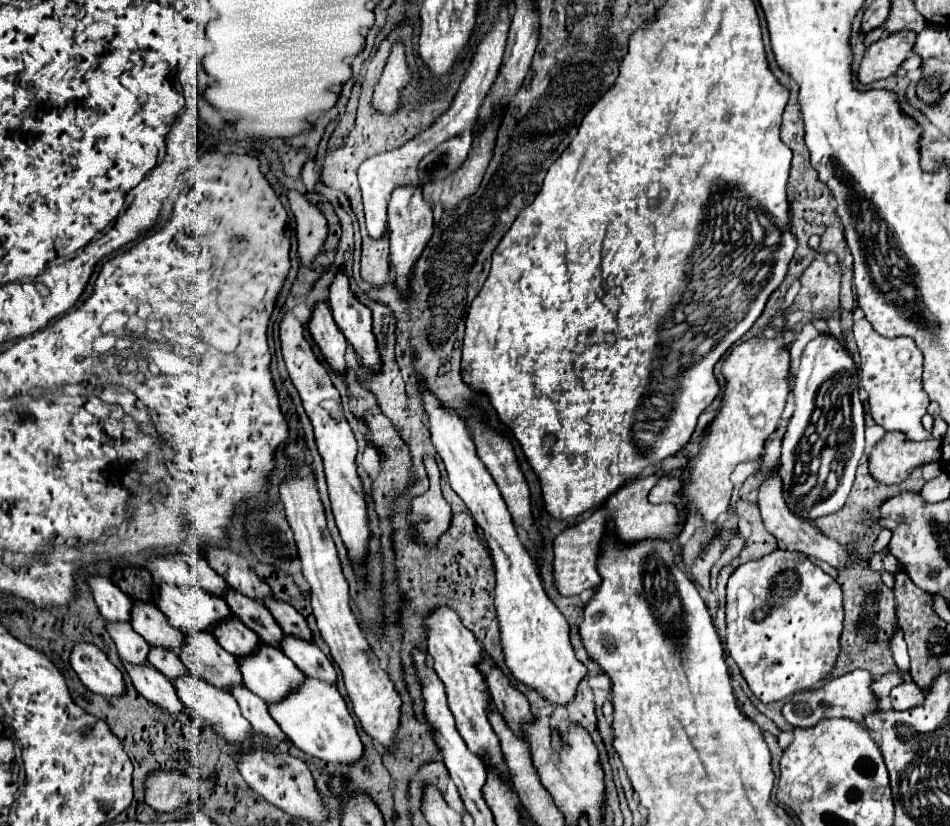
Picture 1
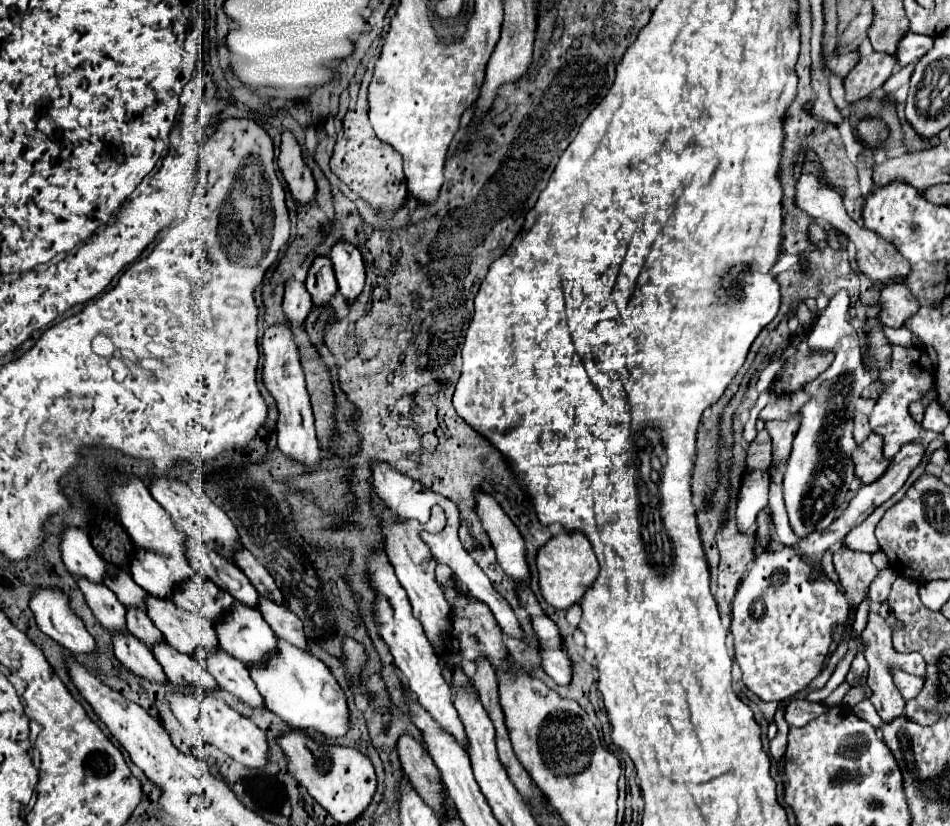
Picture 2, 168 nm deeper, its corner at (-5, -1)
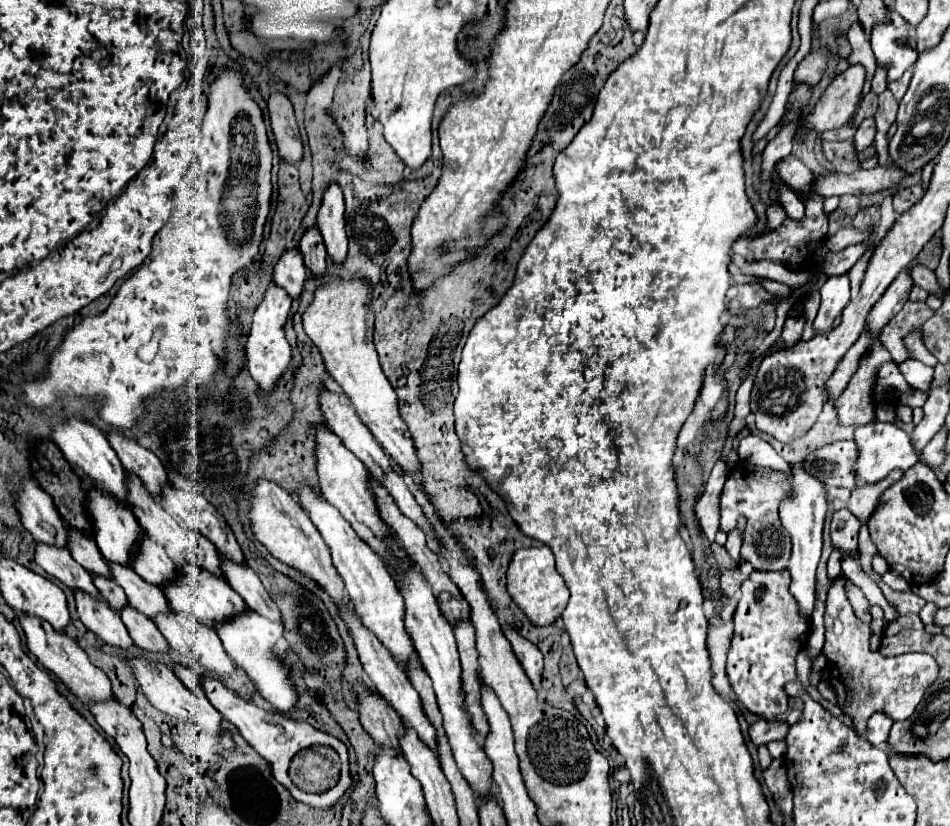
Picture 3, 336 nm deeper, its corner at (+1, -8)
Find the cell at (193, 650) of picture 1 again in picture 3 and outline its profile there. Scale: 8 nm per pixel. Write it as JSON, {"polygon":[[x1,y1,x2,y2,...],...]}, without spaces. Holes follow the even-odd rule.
{"polygon":[[110,563,110,569,114,581,126,591,130,607,138,609,144,617,154,619,162,613,172,613,164,593,160,589,154,589,154,585,142,581,142,577,138,577,132,569,114,563]]}

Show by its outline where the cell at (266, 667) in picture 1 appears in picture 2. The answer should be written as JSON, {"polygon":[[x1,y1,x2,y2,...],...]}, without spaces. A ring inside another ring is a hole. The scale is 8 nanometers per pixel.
{"polygon":[[234,600,224,610,224,614,214,622,214,630,216,630,216,638,218,638,220,646,224,650,228,650,234,658,244,662,246,666,252,662,260,662,264,658,268,658,268,654,272,654,272,650,276,648,276,638,272,634,272,628,264,622,262,614,254,606,248,606,248,604,238,602,238,600]]}

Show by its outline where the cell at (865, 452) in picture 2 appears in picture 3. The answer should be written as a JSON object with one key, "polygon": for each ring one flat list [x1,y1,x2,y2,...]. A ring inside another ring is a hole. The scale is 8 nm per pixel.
{"polygon":[[836,441,822,449,816,449,804,459,804,467,826,483,826,487,846,487,854,491,858,481,854,477,854,461,858,459,858,445,854,441]]}

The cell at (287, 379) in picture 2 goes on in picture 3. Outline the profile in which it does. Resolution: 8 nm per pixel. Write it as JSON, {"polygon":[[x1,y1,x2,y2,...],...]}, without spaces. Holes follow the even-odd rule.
{"polygon":[[270,285,264,295,264,301,258,305,258,309,254,313,250,337,246,343,248,371,250,371,252,379,258,383,258,387,266,393,272,393,276,389,276,383,282,379,284,371,288,369,288,365,292,361,292,347,286,341,286,333,284,333,284,325,290,315,290,305,292,305,292,301,286,297,284,289]]}

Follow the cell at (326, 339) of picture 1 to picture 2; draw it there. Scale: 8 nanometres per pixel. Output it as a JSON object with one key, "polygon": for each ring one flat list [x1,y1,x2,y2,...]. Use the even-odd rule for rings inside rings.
{"polygon":[[328,256,314,258,306,276,306,286,308,286,308,292,312,294,314,304,328,304,330,298,336,294,338,282]]}

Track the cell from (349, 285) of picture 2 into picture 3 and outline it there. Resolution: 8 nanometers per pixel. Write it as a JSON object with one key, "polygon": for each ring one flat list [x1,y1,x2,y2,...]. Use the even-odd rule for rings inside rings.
{"polygon":[[330,185,324,193,322,207,318,213,318,229,324,237,328,257,334,265,344,265,348,255,348,237,344,223,344,199,338,185]]}

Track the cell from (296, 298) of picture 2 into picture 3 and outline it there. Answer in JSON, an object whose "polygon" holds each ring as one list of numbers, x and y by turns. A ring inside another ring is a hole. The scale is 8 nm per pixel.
{"polygon":[[286,251,274,265,274,283,286,289,288,297,296,301,302,295,304,281,306,281,306,267,302,263,302,255,298,251]]}

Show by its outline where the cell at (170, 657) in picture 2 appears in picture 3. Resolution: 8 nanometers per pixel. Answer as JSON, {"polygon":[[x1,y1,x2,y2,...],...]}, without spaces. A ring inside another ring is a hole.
{"polygon":[[128,605,120,617,122,617,134,645,138,645,140,649,144,649,148,653,168,653,170,651,170,645,158,631,158,627,150,619,146,619,142,613,138,613,136,609,132,609]]}

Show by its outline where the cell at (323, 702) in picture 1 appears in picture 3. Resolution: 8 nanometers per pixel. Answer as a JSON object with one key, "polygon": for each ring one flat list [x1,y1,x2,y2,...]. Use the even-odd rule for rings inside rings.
{"polygon":[[246,609,244,615,238,615,232,621,218,625,216,633,218,633,226,653,230,653,232,661,238,667,242,667,242,671,248,675,248,679,252,681,254,689,262,695,262,699,266,703,270,703,274,711,278,711,282,715,290,715,298,705,298,693,296,693,296,687,292,681,292,665,288,665,274,651,274,645,282,637,284,627,260,617,252,609]]}

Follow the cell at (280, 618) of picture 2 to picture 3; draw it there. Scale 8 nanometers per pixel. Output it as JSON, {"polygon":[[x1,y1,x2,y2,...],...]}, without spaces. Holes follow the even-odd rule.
{"polygon":[[222,557,222,571,224,571,228,585,234,591,238,591,238,595,246,601,246,605,250,609,258,609,258,613,262,613,262,617,282,623,278,605,274,605,272,597,268,597,268,591,260,583,258,575,248,565,236,565]]}

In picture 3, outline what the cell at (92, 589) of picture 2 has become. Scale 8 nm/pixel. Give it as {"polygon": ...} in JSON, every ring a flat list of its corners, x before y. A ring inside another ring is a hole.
{"polygon":[[44,543,36,545,36,563,52,577,60,579,66,587,72,591,82,591,90,593,90,597,100,597,98,589,94,589,94,581,82,565,78,565,68,549,58,549,58,547,48,547]]}

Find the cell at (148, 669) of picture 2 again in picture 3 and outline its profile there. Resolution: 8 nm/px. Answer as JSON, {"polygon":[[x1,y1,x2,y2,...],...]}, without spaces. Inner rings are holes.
{"polygon":[[76,593,76,607,80,621,94,633,98,635,106,645,112,645,116,649,128,651,132,649,132,639,116,611,112,611,106,601,88,597,84,593]]}

